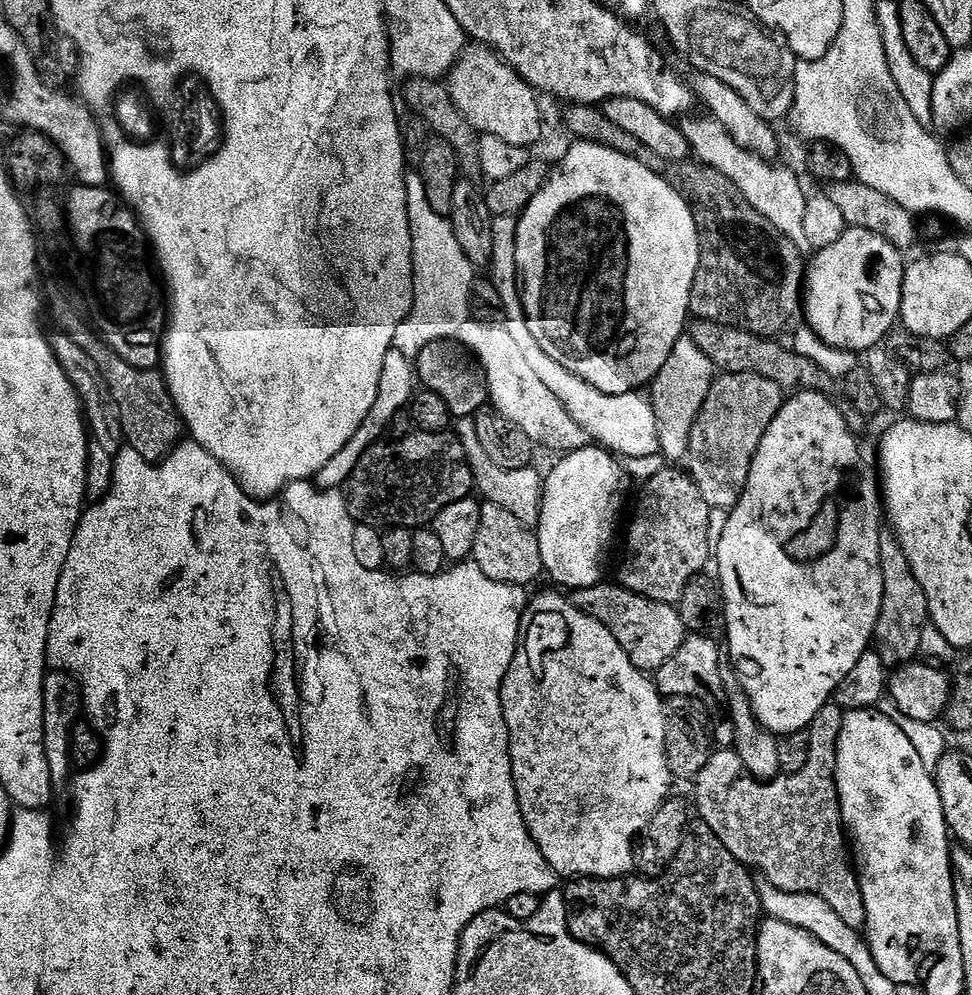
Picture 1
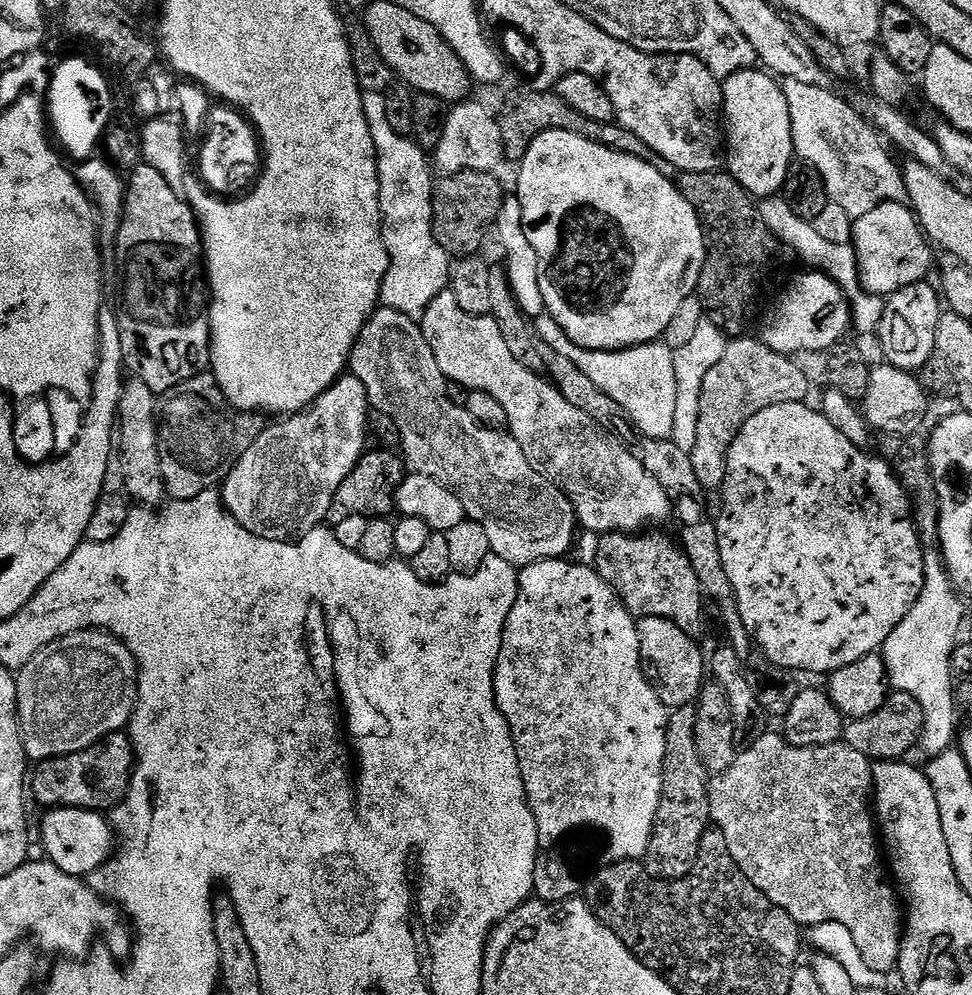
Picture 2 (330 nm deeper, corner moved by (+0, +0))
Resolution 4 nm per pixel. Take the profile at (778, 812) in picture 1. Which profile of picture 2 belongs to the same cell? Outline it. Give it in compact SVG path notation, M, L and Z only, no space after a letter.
M765 734L754 746L737 751L734 766L711 777L708 797L712 824L726 834L726 846L730 846L730 854L742 874L774 906L786 910L796 924L838 922L850 930L870 970L895 973L900 963L902 904L882 859L882 844L874 819L873 761L843 742L799 748L783 735L772 735Z

